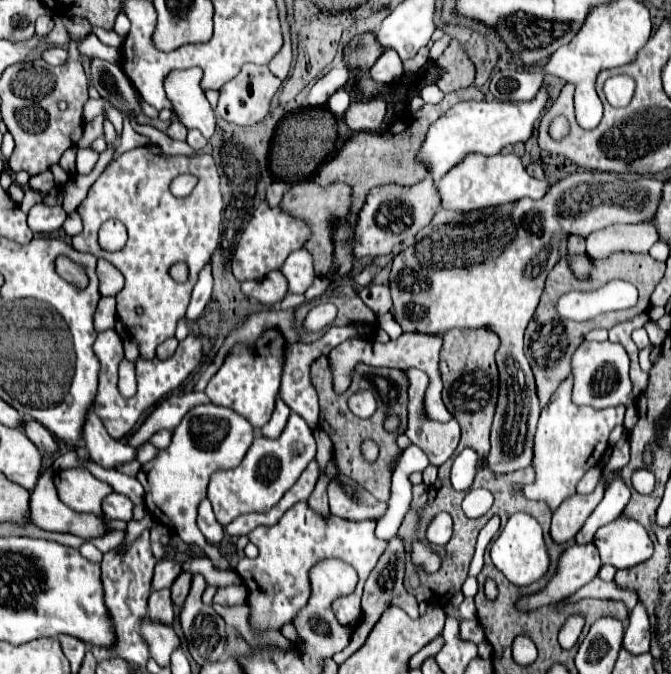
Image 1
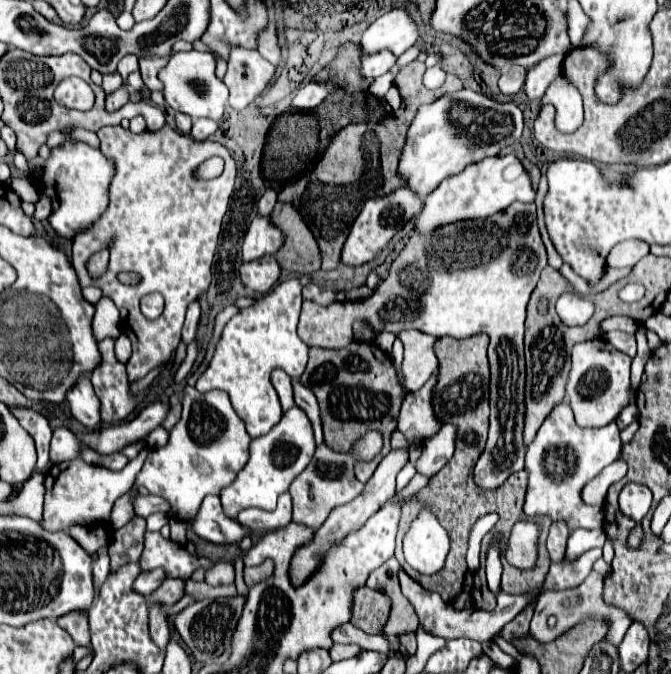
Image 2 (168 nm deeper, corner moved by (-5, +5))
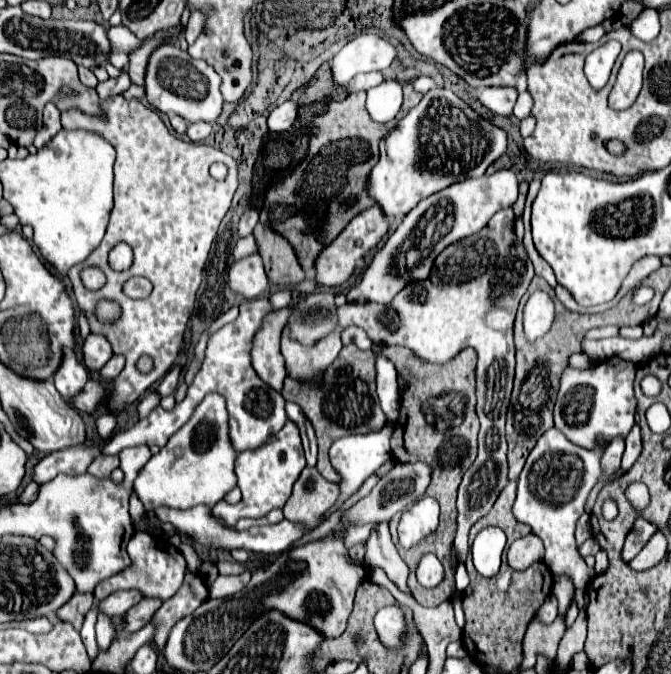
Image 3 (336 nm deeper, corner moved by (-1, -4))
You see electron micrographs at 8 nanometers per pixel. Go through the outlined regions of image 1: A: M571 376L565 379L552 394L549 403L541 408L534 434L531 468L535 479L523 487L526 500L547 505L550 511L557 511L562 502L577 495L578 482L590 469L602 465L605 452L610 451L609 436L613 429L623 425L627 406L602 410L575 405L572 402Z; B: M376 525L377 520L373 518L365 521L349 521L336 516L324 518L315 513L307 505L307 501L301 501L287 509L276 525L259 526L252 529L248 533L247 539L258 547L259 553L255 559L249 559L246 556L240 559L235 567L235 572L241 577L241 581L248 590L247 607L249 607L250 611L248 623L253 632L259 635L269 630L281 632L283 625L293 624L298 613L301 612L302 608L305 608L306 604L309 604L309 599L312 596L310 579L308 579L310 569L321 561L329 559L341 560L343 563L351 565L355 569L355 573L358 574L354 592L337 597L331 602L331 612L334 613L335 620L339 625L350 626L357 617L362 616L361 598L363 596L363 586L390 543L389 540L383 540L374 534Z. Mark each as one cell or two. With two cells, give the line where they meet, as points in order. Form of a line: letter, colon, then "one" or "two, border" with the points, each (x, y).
A: one
B: one

